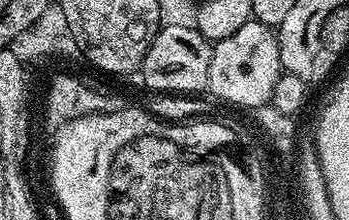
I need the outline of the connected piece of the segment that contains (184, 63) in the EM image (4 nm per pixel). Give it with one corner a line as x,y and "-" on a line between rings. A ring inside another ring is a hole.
162,24
139,70
146,90
158,93
201,95
208,90
213,45
196,27

